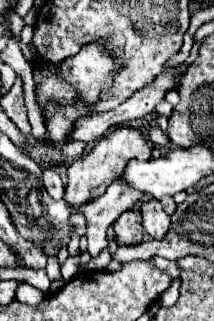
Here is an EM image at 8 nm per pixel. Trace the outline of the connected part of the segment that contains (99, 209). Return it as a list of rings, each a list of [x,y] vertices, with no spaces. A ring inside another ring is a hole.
[[[119,180],[119,182],[113,182],[103,196],[95,198],[95,202],[89,202],[87,206],[79,208],[87,218],[87,242],[89,242],[87,252],[91,254],[91,258],[97,258],[101,250],[107,248],[105,230],[125,210],[131,210],[137,202],[141,202],[141,198],[143,198],[143,192],[133,190],[129,184],[123,184]]]

